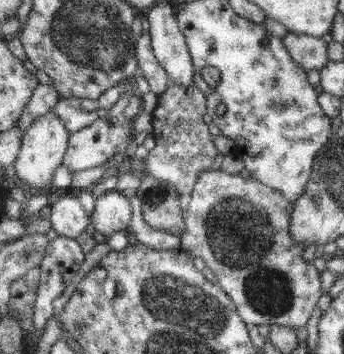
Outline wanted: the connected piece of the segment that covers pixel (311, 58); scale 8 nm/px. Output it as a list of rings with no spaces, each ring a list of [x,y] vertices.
[[[289,33],[283,37],[283,45],[289,52],[289,57],[308,73],[311,70],[320,71],[327,65],[328,38],[311,37],[305,34]]]

